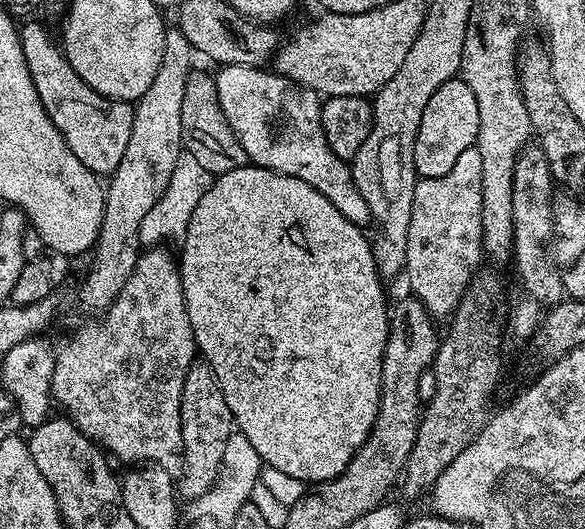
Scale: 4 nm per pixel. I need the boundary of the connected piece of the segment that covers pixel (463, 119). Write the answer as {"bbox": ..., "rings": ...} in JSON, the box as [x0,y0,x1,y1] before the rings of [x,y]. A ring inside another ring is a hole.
{"bbox":[414,76,480,178],"rings":[[[460,76],[449,78],[444,84],[440,84],[440,88],[436,88],[432,100],[428,100],[428,108],[424,108],[424,116],[420,116],[420,132],[416,132],[416,148],[414,149],[414,167],[419,178],[435,178],[436,176],[444,176],[444,172],[448,172],[452,168],[452,164],[456,164],[459,158],[469,146],[475,145],[480,132],[480,111],[476,109],[476,96],[472,96],[472,88],[468,88],[468,84]]]}

